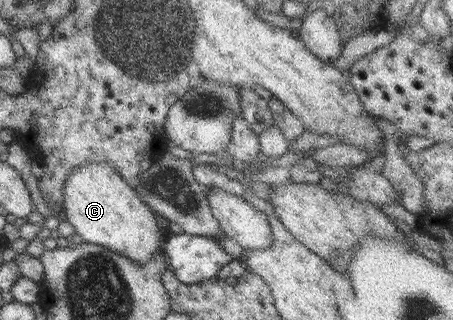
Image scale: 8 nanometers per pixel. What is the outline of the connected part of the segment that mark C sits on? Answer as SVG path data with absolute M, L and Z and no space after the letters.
M89 163L71 169L64 182L63 201L63 212L68 222L84 242L109 247L138 263L146 263L154 254L162 251L164 235L160 232L161 227L158 227L155 214L111 163Z

